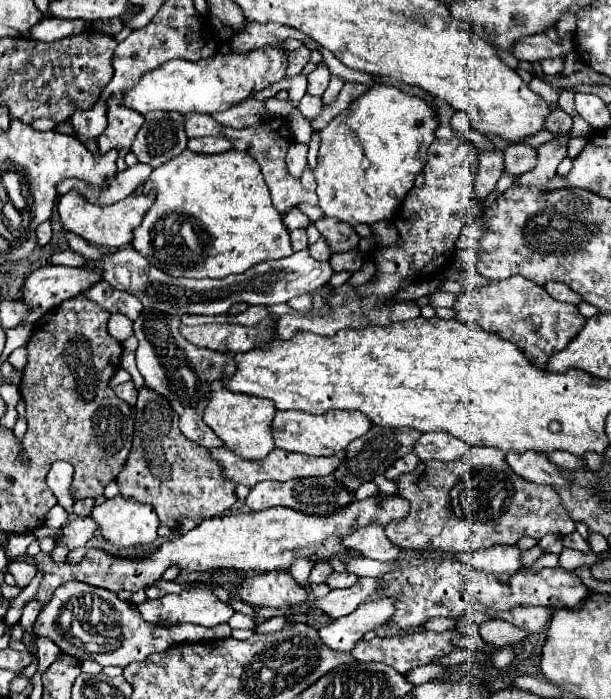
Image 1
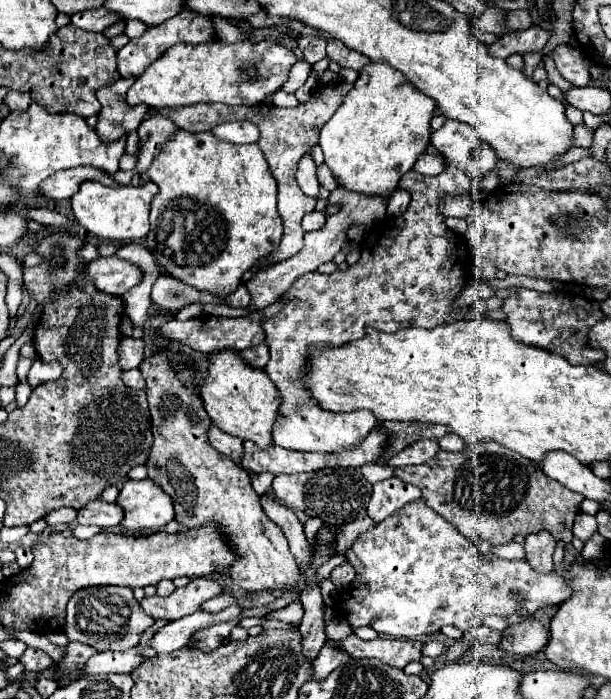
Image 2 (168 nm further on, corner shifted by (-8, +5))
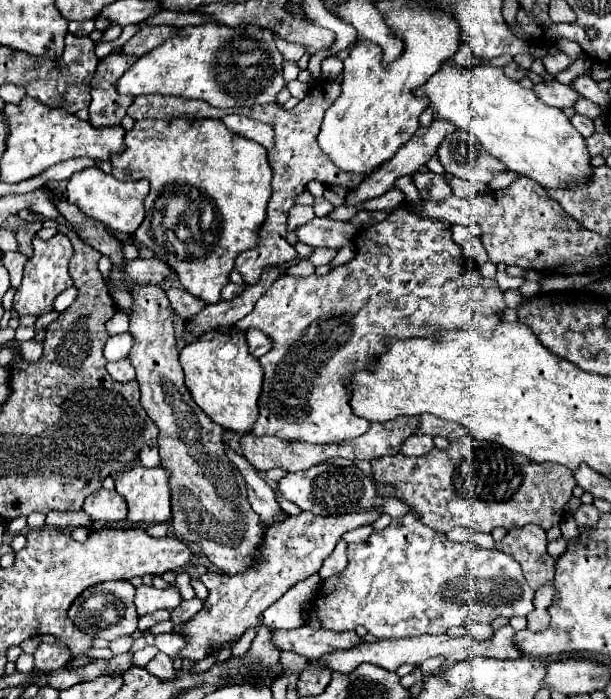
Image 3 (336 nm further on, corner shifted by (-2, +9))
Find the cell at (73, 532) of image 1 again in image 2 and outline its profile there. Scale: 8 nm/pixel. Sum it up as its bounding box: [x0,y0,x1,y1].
[76,500,122,528]

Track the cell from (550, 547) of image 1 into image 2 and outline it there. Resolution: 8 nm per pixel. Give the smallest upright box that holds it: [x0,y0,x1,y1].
[524,532,556,572]

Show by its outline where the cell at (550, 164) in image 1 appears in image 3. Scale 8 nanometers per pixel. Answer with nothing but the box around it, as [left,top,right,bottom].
[570,114,594,138]

